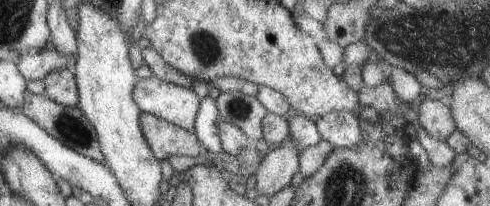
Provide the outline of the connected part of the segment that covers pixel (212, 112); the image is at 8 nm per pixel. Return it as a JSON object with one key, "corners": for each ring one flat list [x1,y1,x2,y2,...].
{"corners":[[207,95,202,101,194,121,194,134,198,137,200,144,209,152,225,152,222,149,218,118,220,113,215,100]]}

